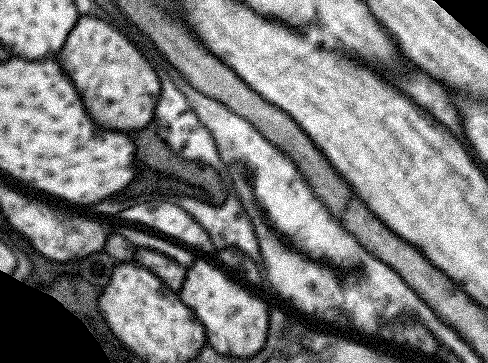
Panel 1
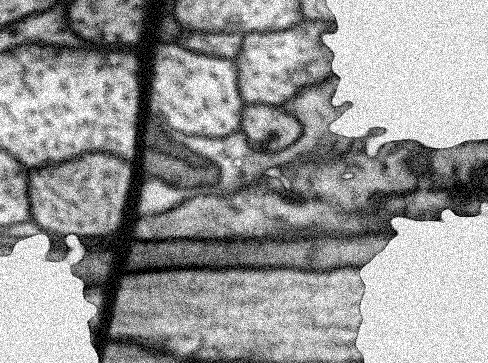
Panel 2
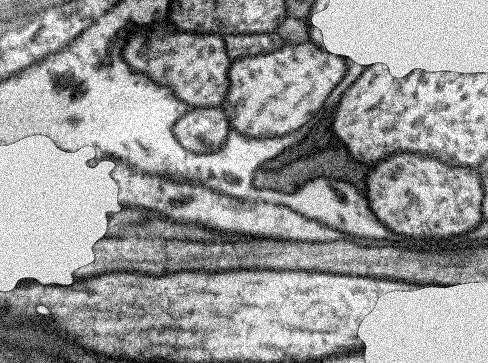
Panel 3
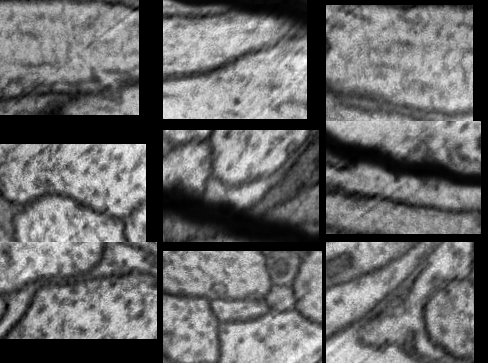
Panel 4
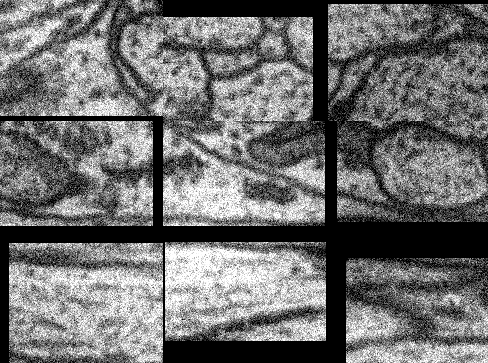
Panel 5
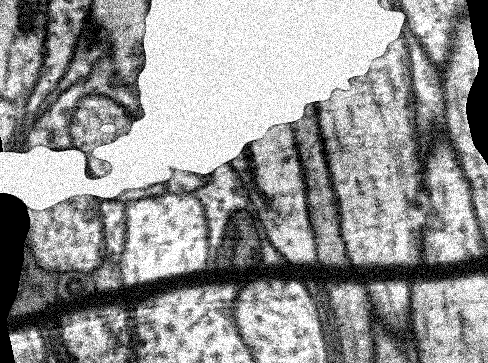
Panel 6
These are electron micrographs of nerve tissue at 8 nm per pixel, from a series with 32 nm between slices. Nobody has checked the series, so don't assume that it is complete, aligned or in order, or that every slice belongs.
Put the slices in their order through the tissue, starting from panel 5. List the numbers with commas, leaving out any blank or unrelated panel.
5, 1, 6, 4, 2, 3

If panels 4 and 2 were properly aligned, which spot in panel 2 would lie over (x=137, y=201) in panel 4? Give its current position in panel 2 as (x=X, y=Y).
(x=11, y=149)

